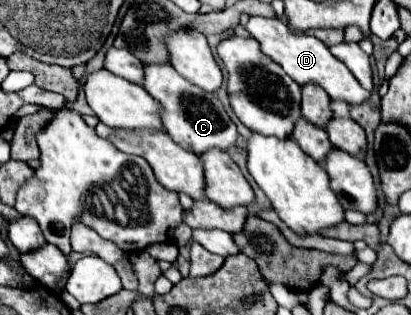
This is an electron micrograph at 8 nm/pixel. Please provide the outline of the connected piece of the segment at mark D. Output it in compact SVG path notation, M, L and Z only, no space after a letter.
M252 16L244 28L250 32L250 36L254 40L258 40L262 52L266 56L270 56L274 62L278 62L284 68L284 72L290 78L294 78L300 86L304 86L308 82L316 82L328 92L330 98L342 98L348 104L360 104L370 96L370 92L360 86L360 82L346 70L346 66L342 66L342 62L338 62L338 58L334 58L330 54L328 46L324 42L320 42L318 38L304 34L304 32L296 34L290 30L290 26L286 22L282 22L278 18Z

